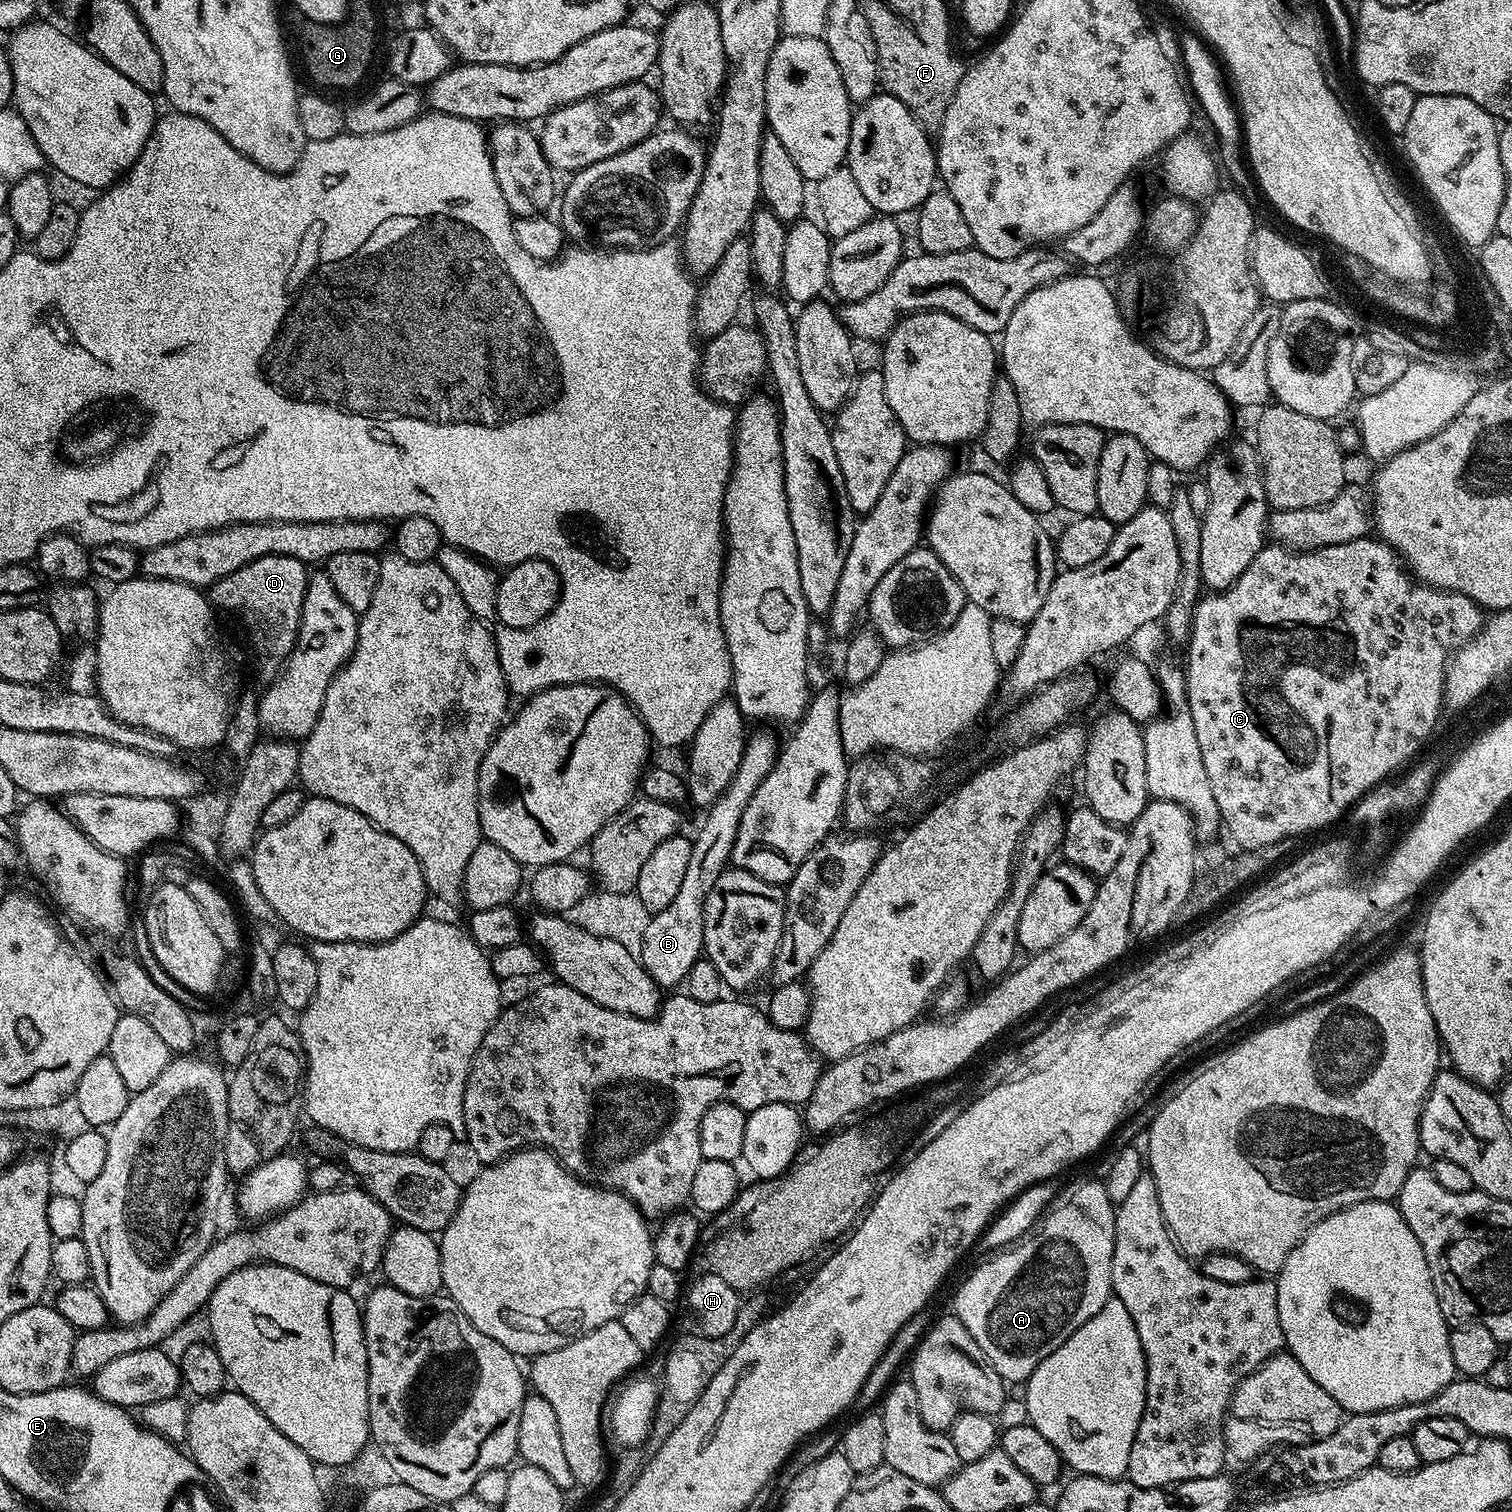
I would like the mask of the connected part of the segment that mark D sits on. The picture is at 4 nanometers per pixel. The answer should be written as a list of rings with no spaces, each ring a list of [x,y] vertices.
[[[263,556],[238,570],[234,570],[226,578],[222,578],[217,584],[211,585],[210,599],[221,613],[233,612],[244,623],[248,631],[248,640],[260,659],[260,664],[268,668],[271,664],[283,665],[296,644],[300,619],[302,618],[302,602],[308,585],[309,569],[298,558],[289,556]]]

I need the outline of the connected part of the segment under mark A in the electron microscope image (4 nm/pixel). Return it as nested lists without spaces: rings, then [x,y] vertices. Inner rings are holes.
[[[1099,1179],[1072,1184],[1056,1196],[1038,1230],[1015,1246],[989,1255],[985,1264],[978,1265],[961,1282],[956,1292],[954,1315],[960,1319],[962,1326],[966,1326],[966,1330],[970,1330],[970,1338],[978,1342],[982,1354],[986,1354],[1004,1381],[1027,1381],[1028,1375],[1050,1353],[1058,1350],[1058,1346],[1062,1346],[1062,1342],[1066,1342],[1078,1326],[1094,1318],[1094,1314],[1098,1314],[1112,1296],[1115,1221],[1116,1205]]]

